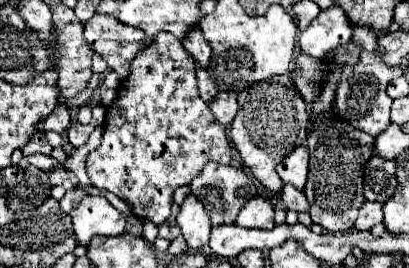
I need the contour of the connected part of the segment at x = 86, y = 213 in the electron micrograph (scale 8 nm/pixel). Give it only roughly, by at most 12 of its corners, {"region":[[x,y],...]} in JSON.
{"region":[[87,195],[73,211],[79,245],[125,233],[127,219],[105,197]]}

